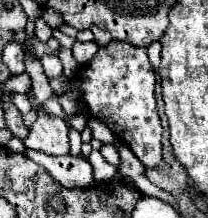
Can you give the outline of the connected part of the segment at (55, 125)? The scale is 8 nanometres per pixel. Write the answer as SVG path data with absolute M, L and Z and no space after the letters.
M33 89L27 93L33 111L37 111L37 121L29 127L29 135L23 145L29 149L43 151L47 155L67 155L69 153L69 127L63 119L43 111L43 105L35 101Z

